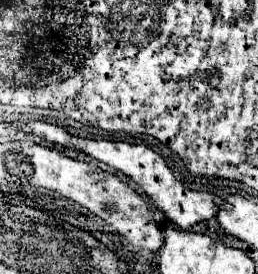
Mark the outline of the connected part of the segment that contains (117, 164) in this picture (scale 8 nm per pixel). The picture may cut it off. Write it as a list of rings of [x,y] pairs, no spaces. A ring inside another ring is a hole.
[[[32,121],[32,123],[28,123],[28,129],[30,129],[30,133],[34,133],[36,137],[40,137],[44,141],[50,141],[54,145],[64,145],[64,147],[78,149],[78,151],[82,151],[82,153],[110,165],[112,169],[122,171],[124,175],[132,177],[146,191],[146,195],[158,205],[158,209],[164,211],[166,221],[178,225],[180,229],[190,229],[192,225],[196,225],[200,221],[216,217],[220,207],[222,207],[222,199],[216,197],[214,193],[194,191],[194,189],[188,189],[182,181],[178,181],[174,177],[174,171],[164,163],[164,159],[158,153],[154,153],[150,147],[146,147],[146,145],[132,145],[132,143],[126,145],[122,141],[112,141],[112,139],[100,139],[98,141],[98,139],[78,137],[78,135],[68,133],[66,127],[44,123],[44,121]]]

